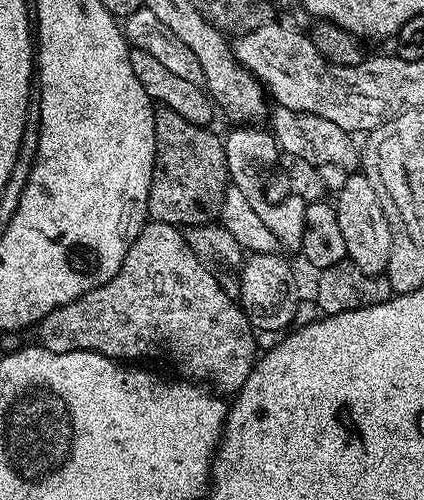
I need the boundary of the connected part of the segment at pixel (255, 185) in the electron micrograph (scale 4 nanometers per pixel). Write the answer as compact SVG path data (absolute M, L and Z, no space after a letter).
M235 127L231 134L223 137L225 147L225 159L227 160L227 176L230 184L245 194L245 199L249 199L249 207L257 211L257 216L269 231L277 239L279 249L302 250L303 236L305 235L305 211L308 202L294 195L287 195L284 201L266 201L263 198L263 180L267 177L267 172L278 163L281 158L281 150L275 144L275 134L263 127Z

